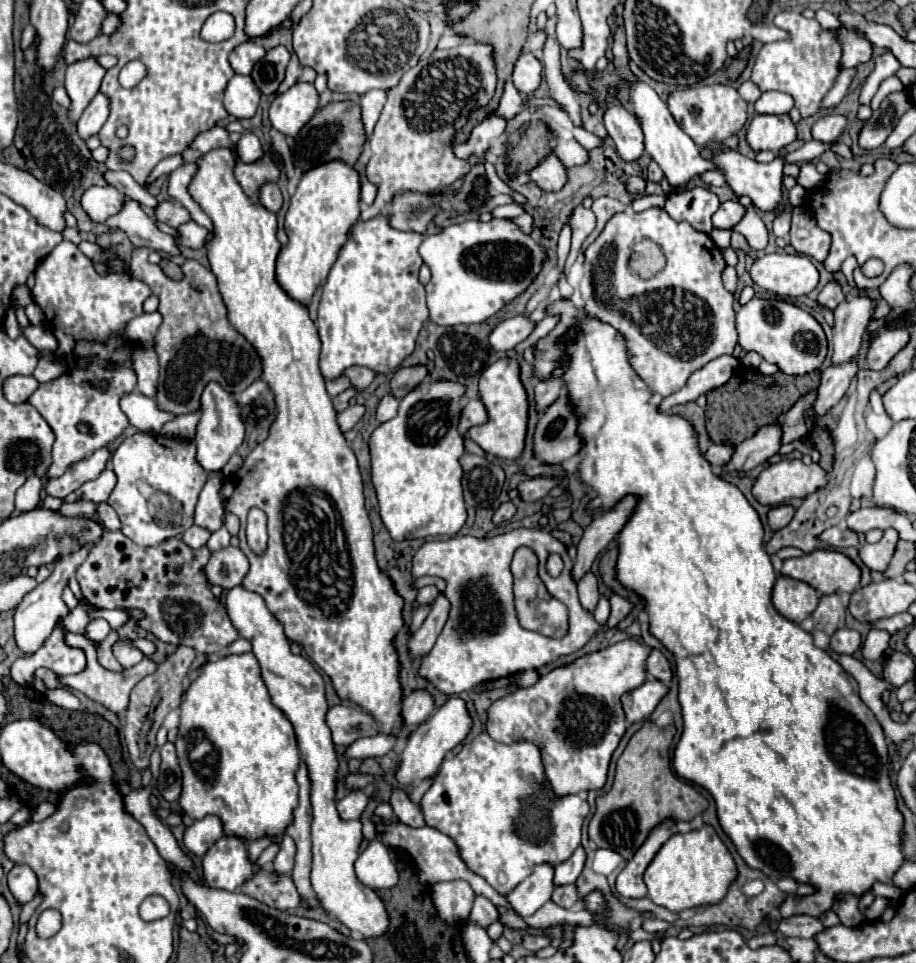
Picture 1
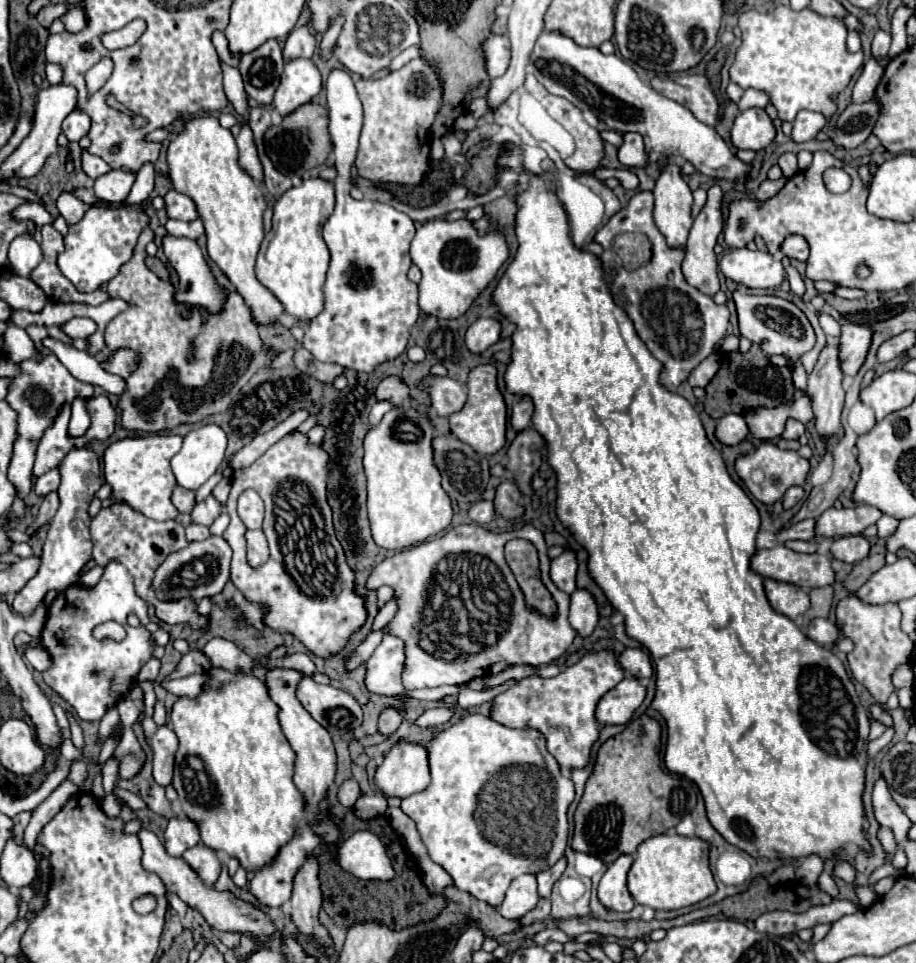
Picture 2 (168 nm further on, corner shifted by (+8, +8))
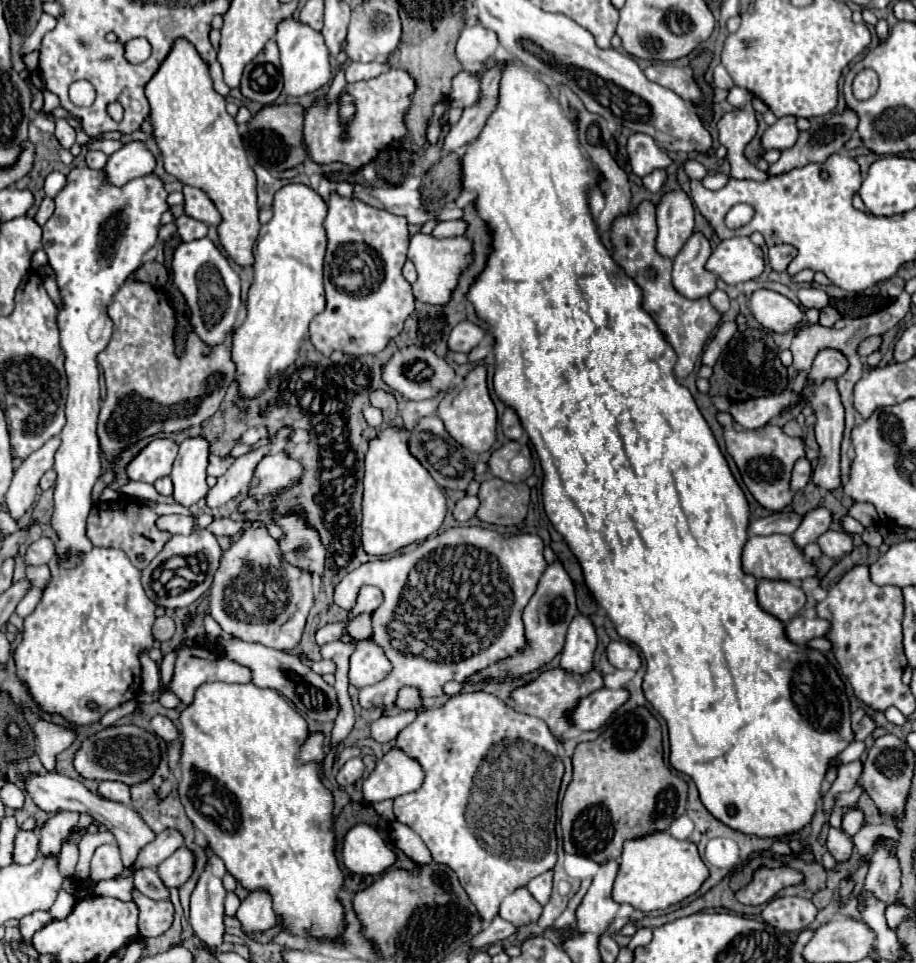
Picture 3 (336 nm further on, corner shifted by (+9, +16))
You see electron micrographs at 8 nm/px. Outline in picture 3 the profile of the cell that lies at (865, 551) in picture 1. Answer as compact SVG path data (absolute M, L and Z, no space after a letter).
M826 530L820 538L818 538L818 546L820 550L830 556L830 558L840 558L848 552L852 552L852 538L846 532L836 532L836 530Z

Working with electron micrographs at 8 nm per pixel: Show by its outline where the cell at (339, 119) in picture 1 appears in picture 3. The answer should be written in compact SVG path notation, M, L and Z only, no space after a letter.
M298 104L264 106L256 116L250 118L244 144L264 168L270 166L276 170L296 168L306 160L306 150L302 144L302 124L304 124L304 108Z

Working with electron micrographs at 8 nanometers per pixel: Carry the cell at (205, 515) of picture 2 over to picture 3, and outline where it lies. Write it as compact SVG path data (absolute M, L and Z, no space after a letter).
M272 442L266 444L266 446L260 446L260 448L254 448L252 452L236 458L230 468L218 478L216 486L210 488L208 496L206 496L206 502L210 508L216 508L216 506L222 506L224 502L228 502L230 498L234 498L236 494L240 494L252 480L254 476L254 468L258 466L258 462L262 460L262 456L268 456L272 452Z

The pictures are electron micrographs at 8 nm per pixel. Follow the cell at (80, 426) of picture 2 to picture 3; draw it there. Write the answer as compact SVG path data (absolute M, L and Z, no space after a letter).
M72 168L66 178L66 186L54 198L56 210L42 226L42 248L48 254L48 266L54 270L62 298L62 304L56 306L56 324L68 374L66 424L60 432L62 444L56 450L54 462L58 480L52 528L58 534L56 552L64 556L60 566L72 568L80 562L80 554L92 550L92 542L86 538L86 518L92 508L92 486L102 472L96 436L100 410L96 356L108 346L112 336L108 306L118 288L140 268L144 254L156 244L160 218L168 210L168 192L154 172L134 178L120 188L108 184L104 170Z

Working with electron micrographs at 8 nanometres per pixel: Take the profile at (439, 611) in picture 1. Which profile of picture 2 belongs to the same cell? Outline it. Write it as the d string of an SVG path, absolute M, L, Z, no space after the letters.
M385 634L383 642L367 660L367 678L365 678L367 688L375 694L385 694L385 696L403 694L403 684L401 684L403 664L405 664L403 640Z

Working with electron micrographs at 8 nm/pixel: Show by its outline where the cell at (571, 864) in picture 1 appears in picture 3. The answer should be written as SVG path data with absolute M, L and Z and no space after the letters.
M544 872L536 878L532 878L526 888L544 906L550 900L550 892L552 892L552 872Z

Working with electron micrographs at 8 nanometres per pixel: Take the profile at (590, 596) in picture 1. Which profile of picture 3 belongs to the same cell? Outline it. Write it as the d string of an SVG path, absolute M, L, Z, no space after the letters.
M578 614L572 620L566 634L560 668L574 674L586 674L594 670L594 650L596 650L594 626L586 616Z

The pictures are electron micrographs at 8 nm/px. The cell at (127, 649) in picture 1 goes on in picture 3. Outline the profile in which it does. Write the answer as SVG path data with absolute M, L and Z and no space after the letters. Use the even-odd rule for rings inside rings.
M92 548L80 556L78 568L60 568L60 560L60 556L50 560L52 578L44 588L36 610L24 618L22 642L14 650L16 676L26 684L34 704L44 712L60 714L70 726L88 726L100 722L108 710L134 700L142 692L138 654L150 650L154 644L152 624L156 604L146 596L140 584L140 570L122 550ZM90 700L98 704L98 710L86 706Z

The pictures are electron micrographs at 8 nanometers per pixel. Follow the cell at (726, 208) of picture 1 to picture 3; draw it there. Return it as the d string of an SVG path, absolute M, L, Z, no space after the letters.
M692 234L692 238L674 258L672 284L682 296L696 300L710 296L716 290L716 276L704 268L710 252L708 240L702 234Z

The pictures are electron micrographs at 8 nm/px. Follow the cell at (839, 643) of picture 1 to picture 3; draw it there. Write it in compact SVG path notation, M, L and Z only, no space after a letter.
M792 618L786 626L784 626L784 632L786 632L786 638L794 644L806 644L808 640L812 638L820 638L822 634L826 634L830 628L830 624L822 618Z

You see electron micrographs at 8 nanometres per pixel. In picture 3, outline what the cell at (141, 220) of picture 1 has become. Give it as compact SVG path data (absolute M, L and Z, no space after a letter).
M200 238L194 242L182 242L172 260L172 280L182 292L188 308L190 308L190 324L192 332L200 336L200 340L214 348L226 340L230 330L236 326L238 314L242 310L240 300L240 276L230 266L228 258L214 246L210 238Z

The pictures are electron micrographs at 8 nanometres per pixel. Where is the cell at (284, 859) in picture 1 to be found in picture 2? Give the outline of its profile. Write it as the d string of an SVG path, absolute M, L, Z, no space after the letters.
M303 828L289 844L279 848L267 868L255 872L249 882L251 894L265 906L283 906L291 898L291 882L297 868L303 864L305 854L315 850L317 844L319 838L309 828Z

